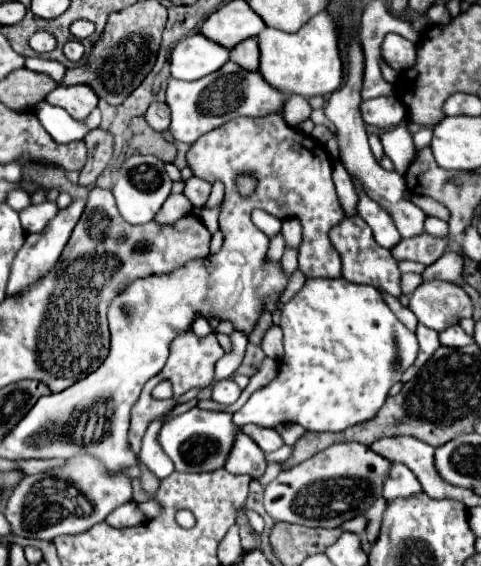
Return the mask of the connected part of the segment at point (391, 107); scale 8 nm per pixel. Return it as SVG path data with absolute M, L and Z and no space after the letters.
M380 96L372 100L364 100L360 106L362 120L370 126L378 126L382 130L396 128L400 120L406 118L406 108L396 96Z

